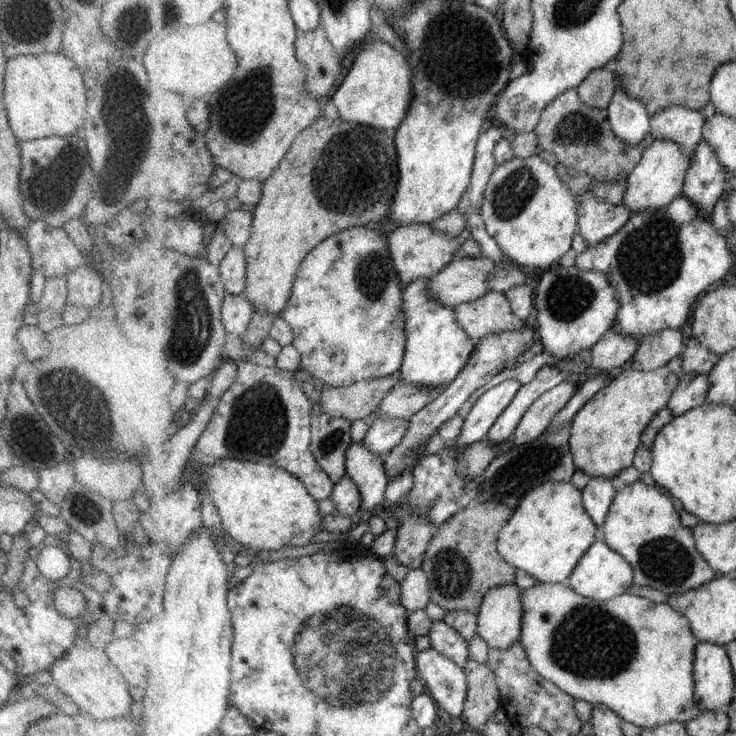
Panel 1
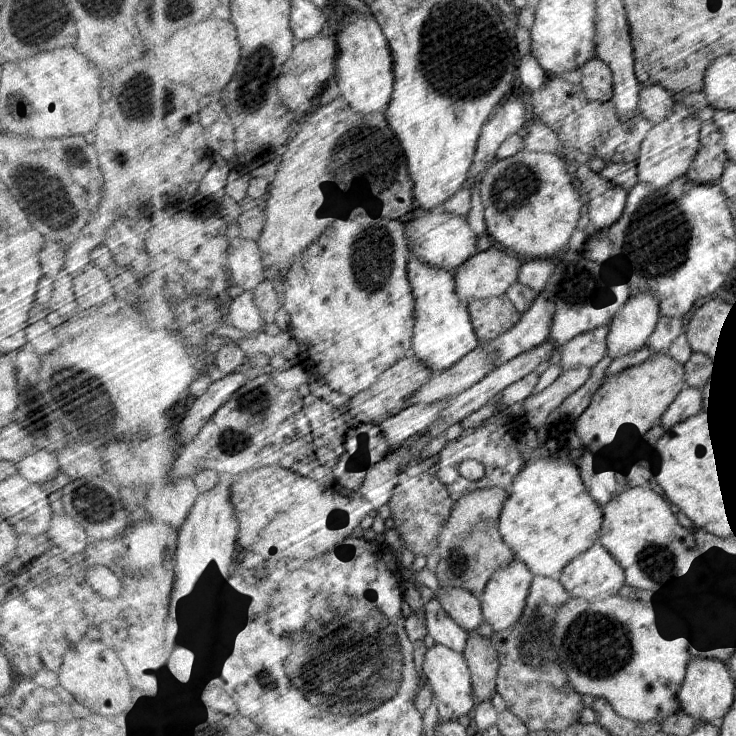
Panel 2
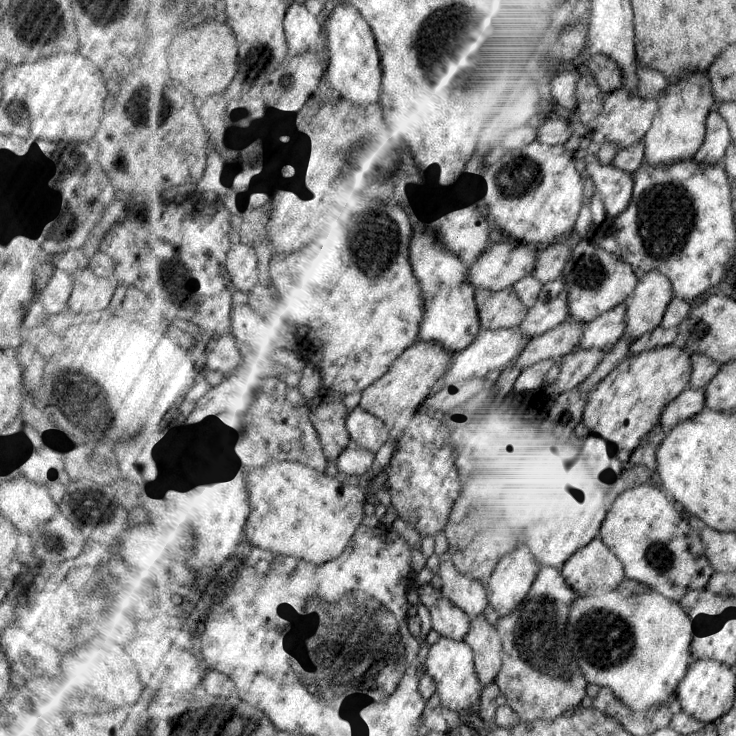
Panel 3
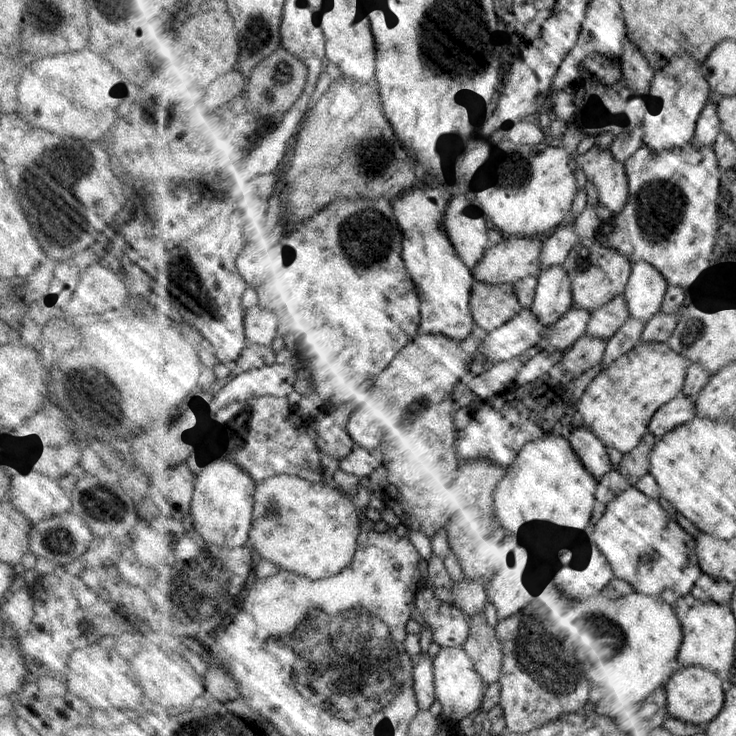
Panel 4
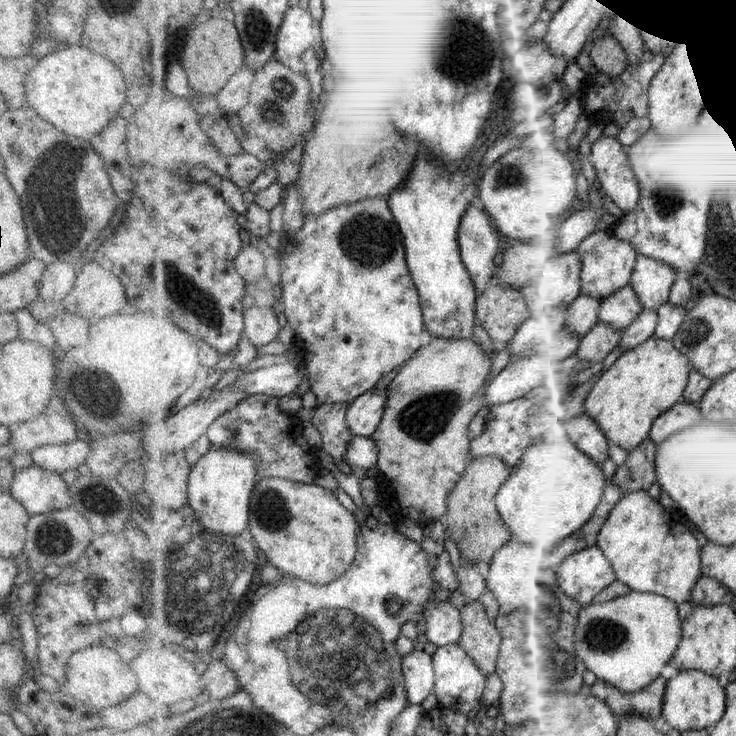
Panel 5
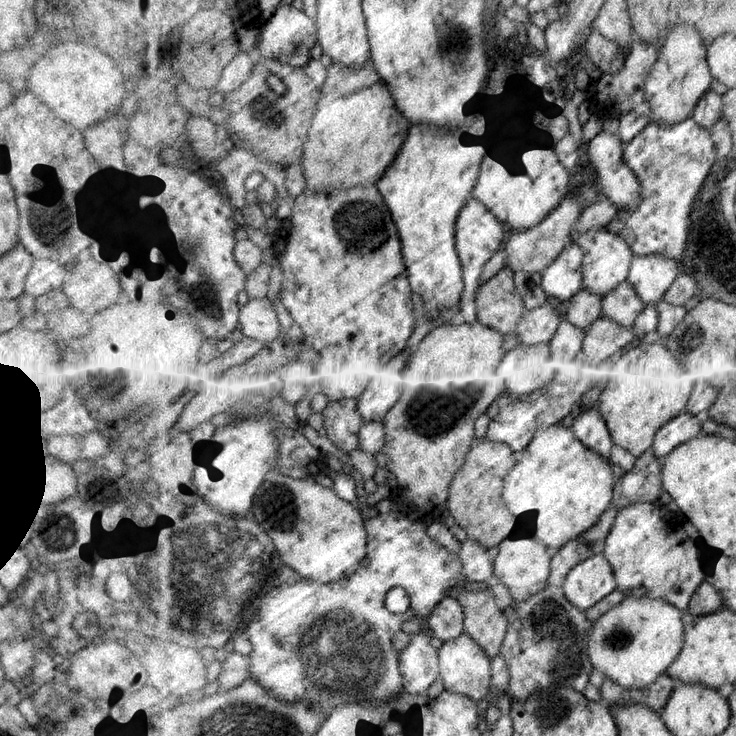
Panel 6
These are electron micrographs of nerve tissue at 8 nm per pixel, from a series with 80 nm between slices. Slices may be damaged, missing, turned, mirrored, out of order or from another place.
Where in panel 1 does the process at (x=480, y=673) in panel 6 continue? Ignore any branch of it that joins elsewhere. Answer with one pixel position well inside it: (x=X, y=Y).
(x=446, y=682)

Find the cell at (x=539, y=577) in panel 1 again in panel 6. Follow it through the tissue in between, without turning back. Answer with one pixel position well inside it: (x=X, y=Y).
(x=561, y=488)

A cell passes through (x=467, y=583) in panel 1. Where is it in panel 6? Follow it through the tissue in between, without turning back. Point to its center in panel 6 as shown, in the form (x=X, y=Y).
(x=477, y=502)

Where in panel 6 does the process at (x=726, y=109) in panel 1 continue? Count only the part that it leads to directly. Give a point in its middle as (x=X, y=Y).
(x=734, y=62)

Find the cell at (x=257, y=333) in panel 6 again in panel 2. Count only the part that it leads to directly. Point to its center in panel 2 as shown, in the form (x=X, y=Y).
(x=243, y=314)

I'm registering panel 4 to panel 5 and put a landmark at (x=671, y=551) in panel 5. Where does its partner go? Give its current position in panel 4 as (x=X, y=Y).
(x=667, y=551)

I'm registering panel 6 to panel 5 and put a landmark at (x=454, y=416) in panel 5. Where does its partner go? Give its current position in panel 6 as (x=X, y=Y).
(x=460, y=410)

